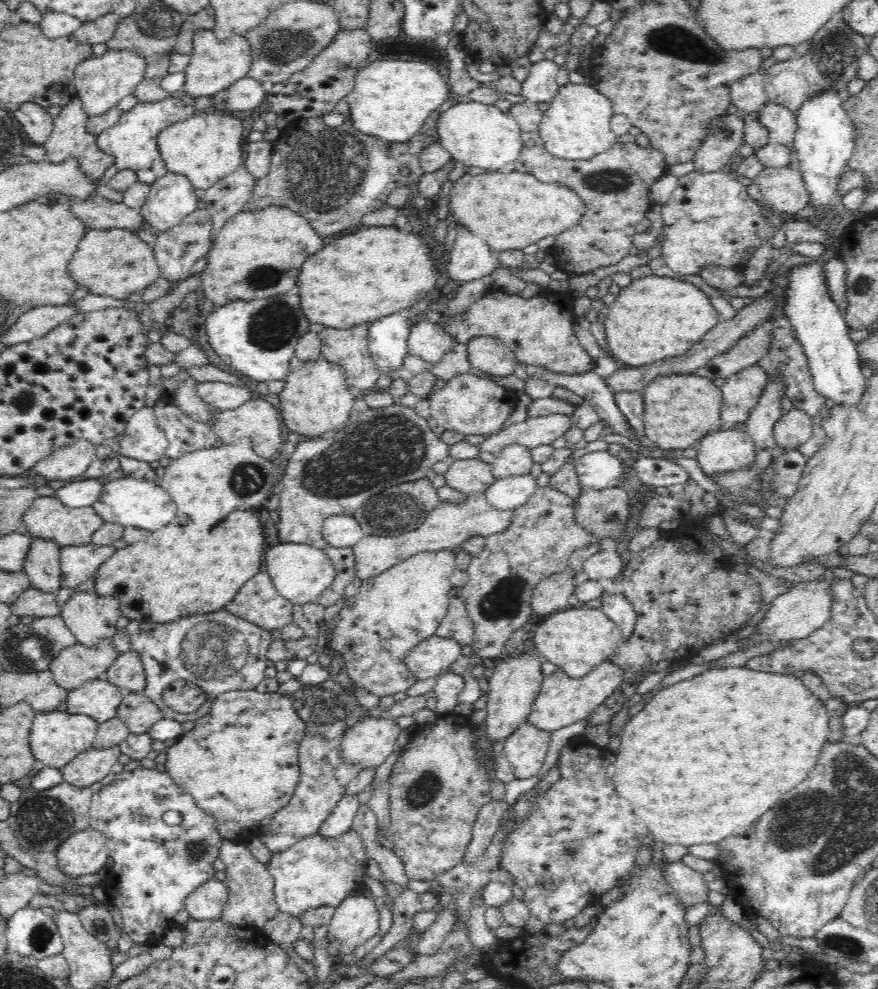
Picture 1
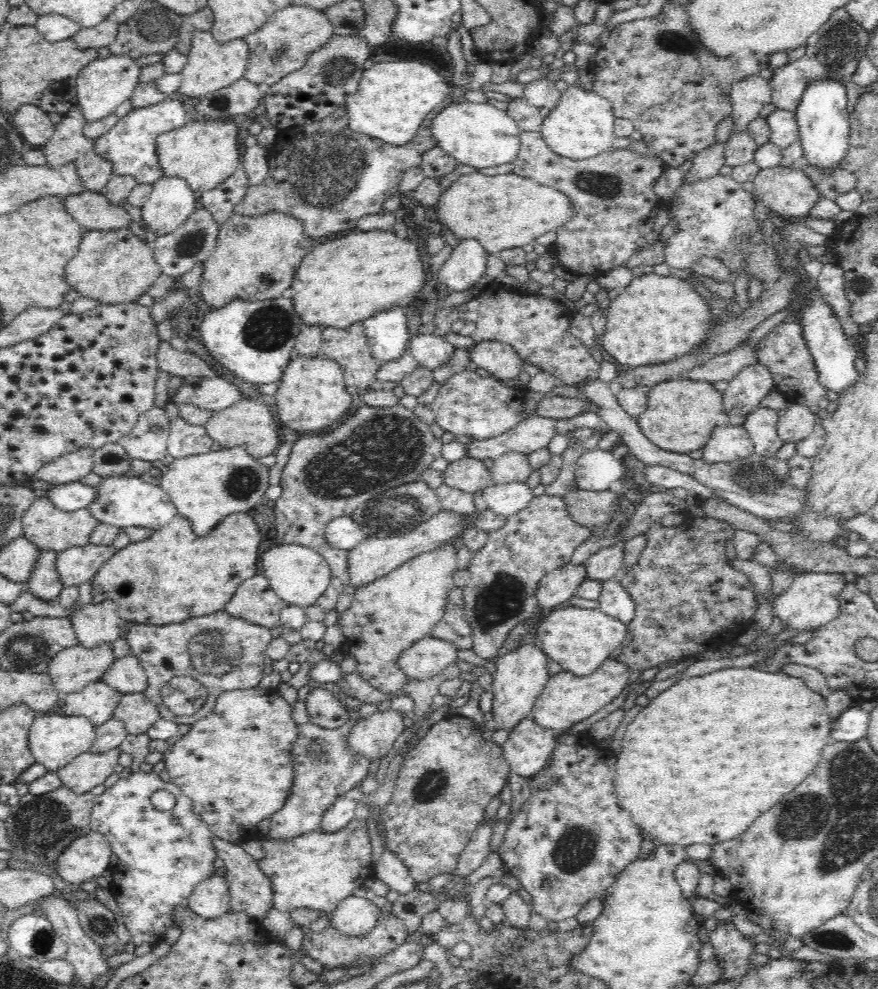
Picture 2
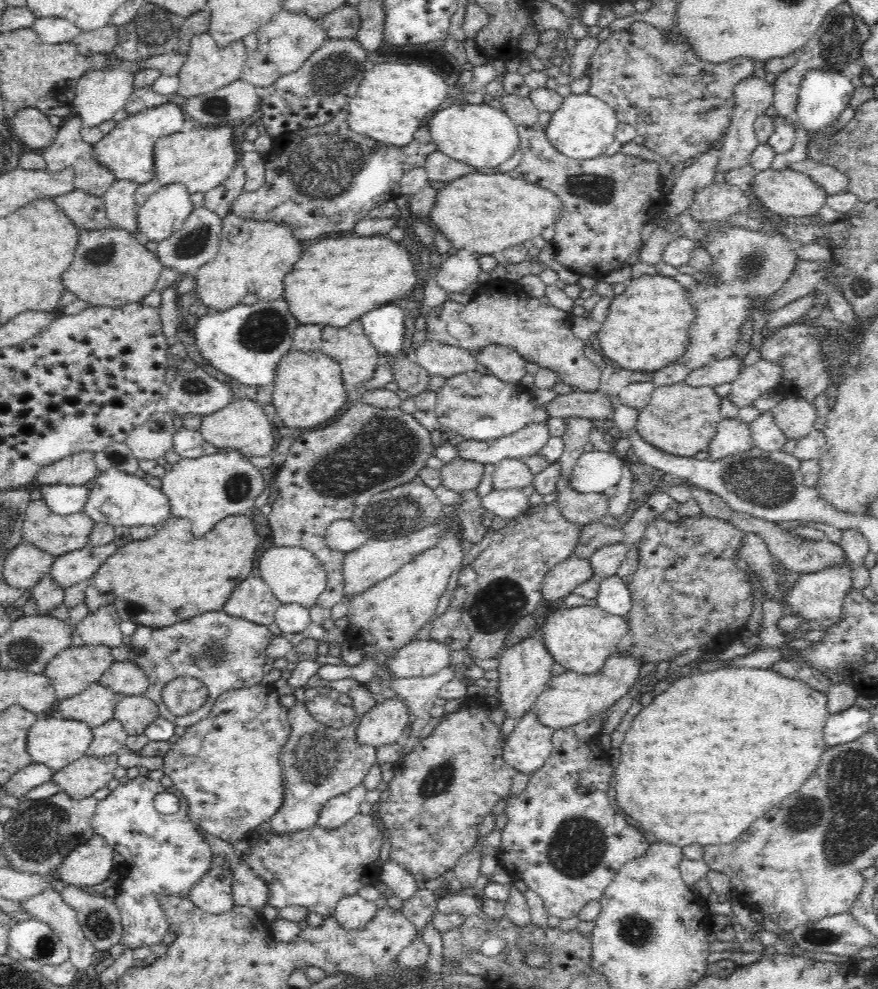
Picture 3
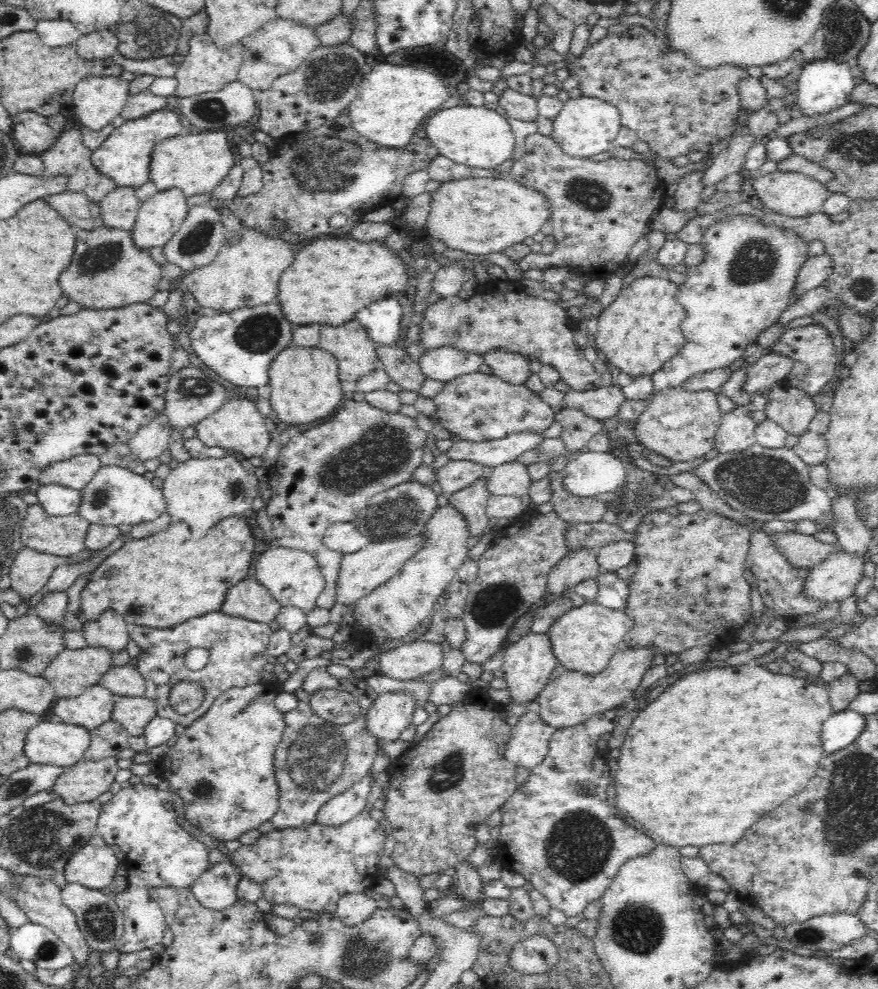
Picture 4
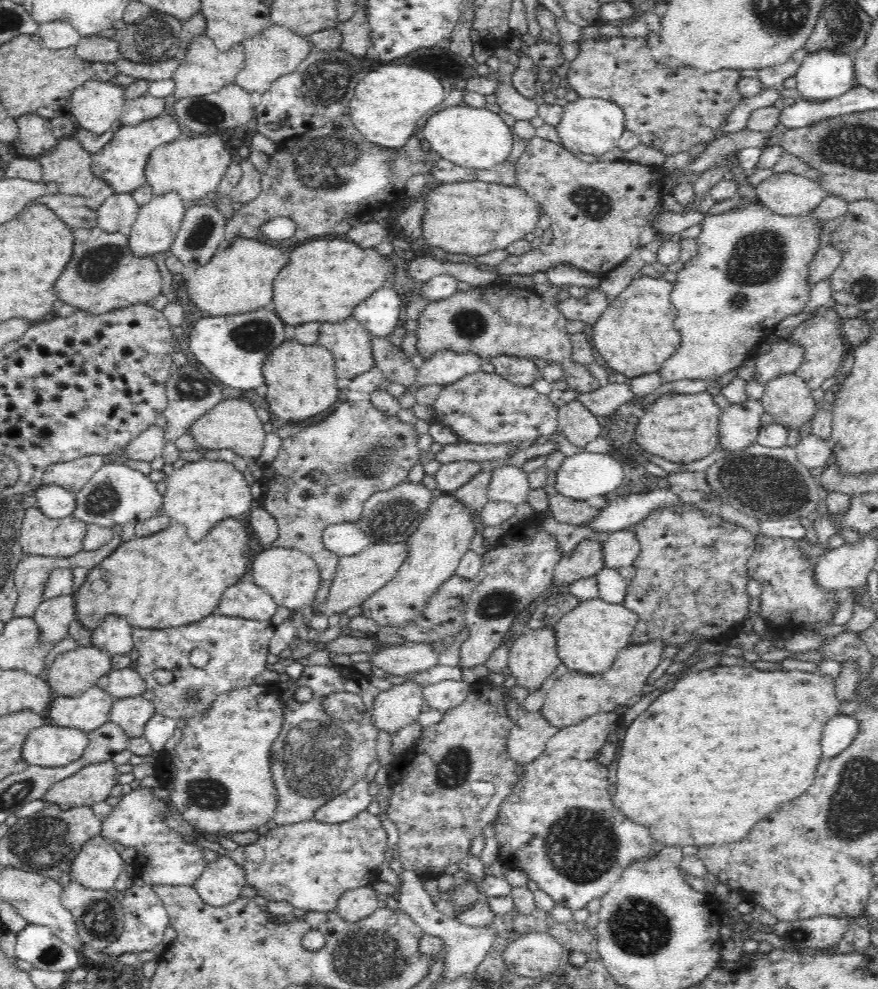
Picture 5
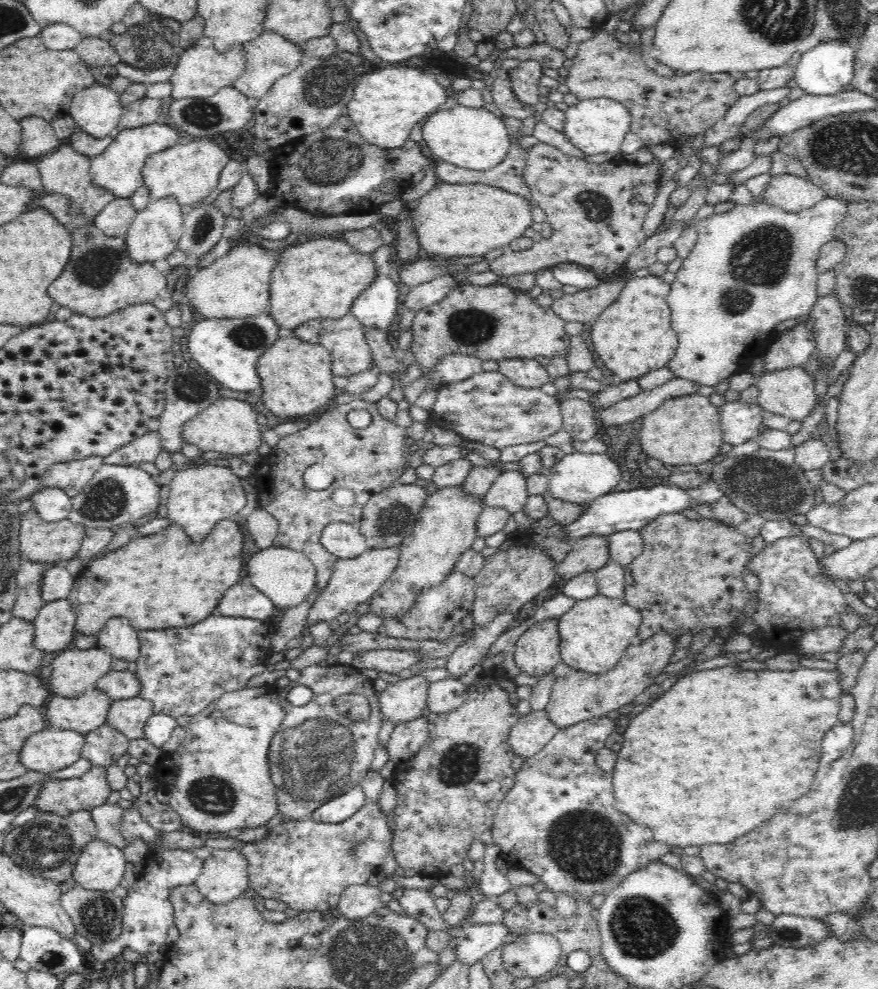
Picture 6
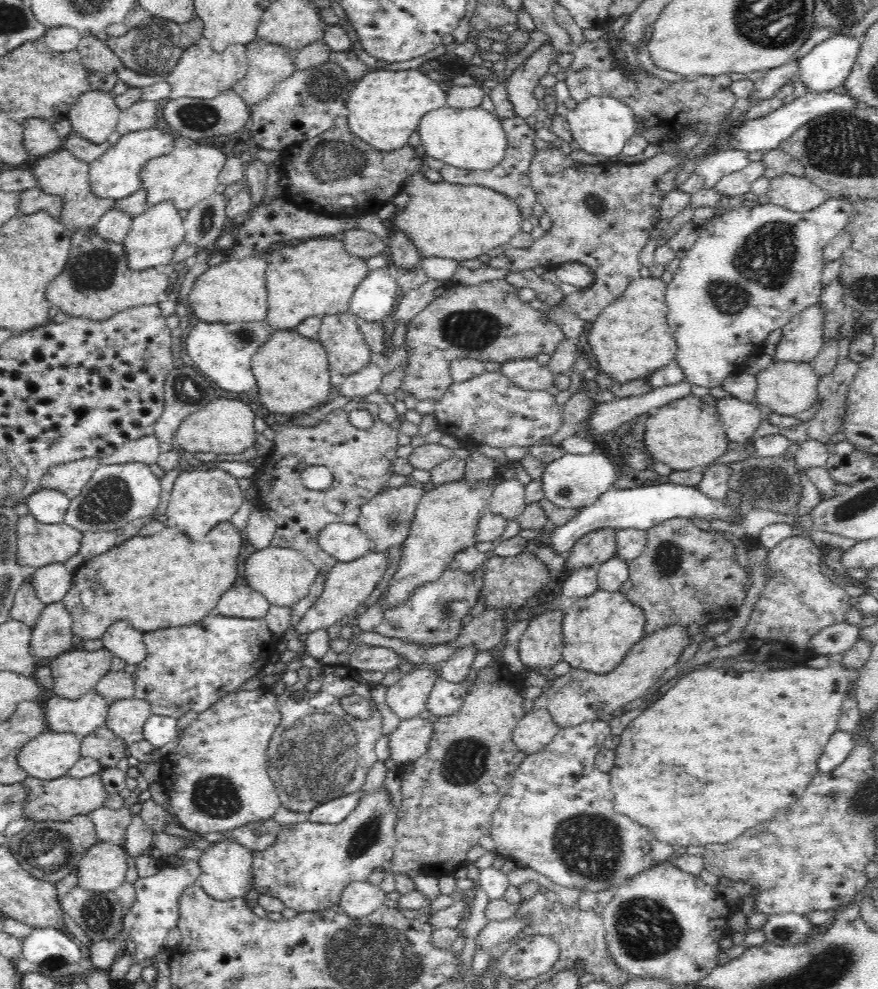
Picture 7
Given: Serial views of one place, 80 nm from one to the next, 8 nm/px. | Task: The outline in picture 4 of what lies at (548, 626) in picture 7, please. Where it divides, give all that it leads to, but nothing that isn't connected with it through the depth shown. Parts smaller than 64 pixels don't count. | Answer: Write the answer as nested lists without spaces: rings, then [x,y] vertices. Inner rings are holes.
[[[540,631],[539,634],[530,633],[504,649],[504,680],[508,685],[510,697],[515,704],[533,703],[539,698],[540,692],[552,681],[551,674],[558,664],[558,660],[552,651],[550,635]]]

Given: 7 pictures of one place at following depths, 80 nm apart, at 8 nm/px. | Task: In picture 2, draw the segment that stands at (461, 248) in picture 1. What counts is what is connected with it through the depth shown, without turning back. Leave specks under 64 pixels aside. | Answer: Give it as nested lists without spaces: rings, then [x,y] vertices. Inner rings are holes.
[[[474,240],[458,242],[447,261],[439,268],[438,278],[450,292],[468,291],[486,272],[486,252]]]

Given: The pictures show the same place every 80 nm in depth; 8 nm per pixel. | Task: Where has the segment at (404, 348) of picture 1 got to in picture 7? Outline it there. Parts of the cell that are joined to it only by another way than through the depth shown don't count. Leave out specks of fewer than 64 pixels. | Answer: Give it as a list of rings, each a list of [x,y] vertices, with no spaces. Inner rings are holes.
[[[387,265],[386,267],[368,272],[366,278],[356,288],[348,312],[366,322],[384,322],[384,318],[395,312],[394,307],[396,307],[398,295],[399,289],[394,268]]]

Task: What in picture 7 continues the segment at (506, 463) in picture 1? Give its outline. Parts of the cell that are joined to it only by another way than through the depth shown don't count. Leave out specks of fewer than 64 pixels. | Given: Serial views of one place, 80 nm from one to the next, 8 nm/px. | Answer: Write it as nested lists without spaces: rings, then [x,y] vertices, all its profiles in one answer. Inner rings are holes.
[[[503,479],[495,486],[489,500],[489,508],[506,520],[516,520],[526,508],[525,486],[517,479]]]

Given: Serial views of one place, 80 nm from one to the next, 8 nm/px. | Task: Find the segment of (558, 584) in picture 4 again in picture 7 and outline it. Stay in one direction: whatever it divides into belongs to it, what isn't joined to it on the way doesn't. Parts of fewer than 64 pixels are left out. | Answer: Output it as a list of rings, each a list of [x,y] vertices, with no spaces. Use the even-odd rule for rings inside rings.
[[[602,528],[583,536],[565,559],[565,568],[572,571],[586,566],[598,566],[617,553],[616,530]]]

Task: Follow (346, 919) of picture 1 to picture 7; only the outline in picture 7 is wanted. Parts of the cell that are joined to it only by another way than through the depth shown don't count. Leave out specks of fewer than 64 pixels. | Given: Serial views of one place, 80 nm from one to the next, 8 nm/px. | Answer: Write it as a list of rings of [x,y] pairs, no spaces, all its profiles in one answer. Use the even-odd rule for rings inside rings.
[[[369,881],[350,882],[339,900],[342,911],[351,918],[361,918],[373,914],[384,905],[387,893]]]

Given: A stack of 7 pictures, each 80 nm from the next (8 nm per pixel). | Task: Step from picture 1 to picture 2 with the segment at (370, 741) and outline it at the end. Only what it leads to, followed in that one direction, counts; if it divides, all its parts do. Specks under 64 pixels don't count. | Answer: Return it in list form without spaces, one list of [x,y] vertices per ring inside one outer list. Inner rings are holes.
[[[389,708],[360,719],[350,731],[347,747],[351,748],[354,754],[369,758],[371,762],[380,760],[392,750],[396,738],[404,732],[404,717]]]

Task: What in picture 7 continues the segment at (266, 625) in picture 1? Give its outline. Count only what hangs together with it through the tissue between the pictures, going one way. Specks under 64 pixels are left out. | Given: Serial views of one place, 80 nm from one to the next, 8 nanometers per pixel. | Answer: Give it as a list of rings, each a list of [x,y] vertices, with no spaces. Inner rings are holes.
[[[250,585],[230,587],[216,605],[216,614],[234,618],[259,619],[266,616],[270,602]]]

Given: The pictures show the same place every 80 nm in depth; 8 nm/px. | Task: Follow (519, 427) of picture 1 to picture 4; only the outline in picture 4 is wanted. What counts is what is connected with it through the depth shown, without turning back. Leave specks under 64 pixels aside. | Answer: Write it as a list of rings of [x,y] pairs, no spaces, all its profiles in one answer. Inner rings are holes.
[[[536,431],[517,432],[506,438],[484,442],[454,438],[453,446],[446,453],[450,460],[470,460],[491,469],[516,461],[520,454],[536,449],[544,440]]]

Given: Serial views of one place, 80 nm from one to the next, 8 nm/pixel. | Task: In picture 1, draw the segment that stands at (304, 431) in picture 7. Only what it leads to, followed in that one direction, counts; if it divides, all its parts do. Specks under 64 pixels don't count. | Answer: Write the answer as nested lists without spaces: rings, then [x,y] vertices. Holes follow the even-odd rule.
[[[420,399],[416,406],[410,408],[398,401],[386,408],[368,408],[363,413],[355,414],[342,430],[328,432],[318,439],[307,439],[297,444],[291,458],[287,460],[283,478],[280,481],[278,493],[279,507],[276,510],[277,528],[280,530],[282,542],[304,542],[310,546],[322,549],[336,569],[336,576],[331,584],[318,598],[317,603],[325,609],[336,604],[344,594],[344,588],[356,579],[354,551],[352,547],[336,548],[328,544],[322,534],[323,522],[332,515],[353,516],[370,496],[377,495],[384,489],[405,483],[414,482],[426,477],[436,462],[449,460],[451,446],[428,427],[427,418],[431,416],[429,400]]]

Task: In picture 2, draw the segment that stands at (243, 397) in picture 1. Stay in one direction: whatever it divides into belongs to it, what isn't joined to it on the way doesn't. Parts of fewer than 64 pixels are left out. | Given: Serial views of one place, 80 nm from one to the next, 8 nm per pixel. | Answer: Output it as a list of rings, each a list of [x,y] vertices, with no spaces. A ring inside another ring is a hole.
[[[188,376],[183,378],[183,383],[170,401],[177,405],[187,402],[214,412],[230,408],[242,398],[243,392],[238,386],[220,376]]]

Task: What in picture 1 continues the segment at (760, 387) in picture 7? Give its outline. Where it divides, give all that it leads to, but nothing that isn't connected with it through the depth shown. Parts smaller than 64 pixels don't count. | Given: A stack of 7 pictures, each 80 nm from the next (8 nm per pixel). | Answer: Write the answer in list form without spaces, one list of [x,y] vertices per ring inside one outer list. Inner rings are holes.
[[[799,408],[786,411],[774,425],[774,439],[785,451],[795,450],[812,437],[813,424],[807,412]]]

